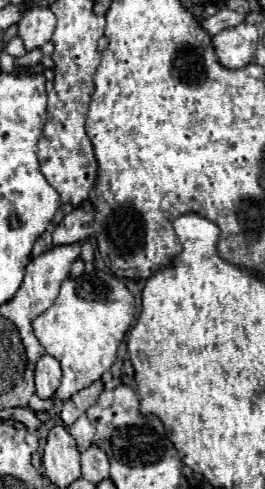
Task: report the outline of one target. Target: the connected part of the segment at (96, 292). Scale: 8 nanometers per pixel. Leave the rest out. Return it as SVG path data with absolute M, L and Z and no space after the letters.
M94 269L76 279L66 279L62 283L60 295L54 305L34 319L34 333L48 355L56 357L62 365L62 383L52 399L40 399L36 394L30 397L30 409L48 411L56 401L66 401L74 393L90 387L98 381L116 361L116 351L124 339L128 327L134 321L136 301L128 287L104 271Z

